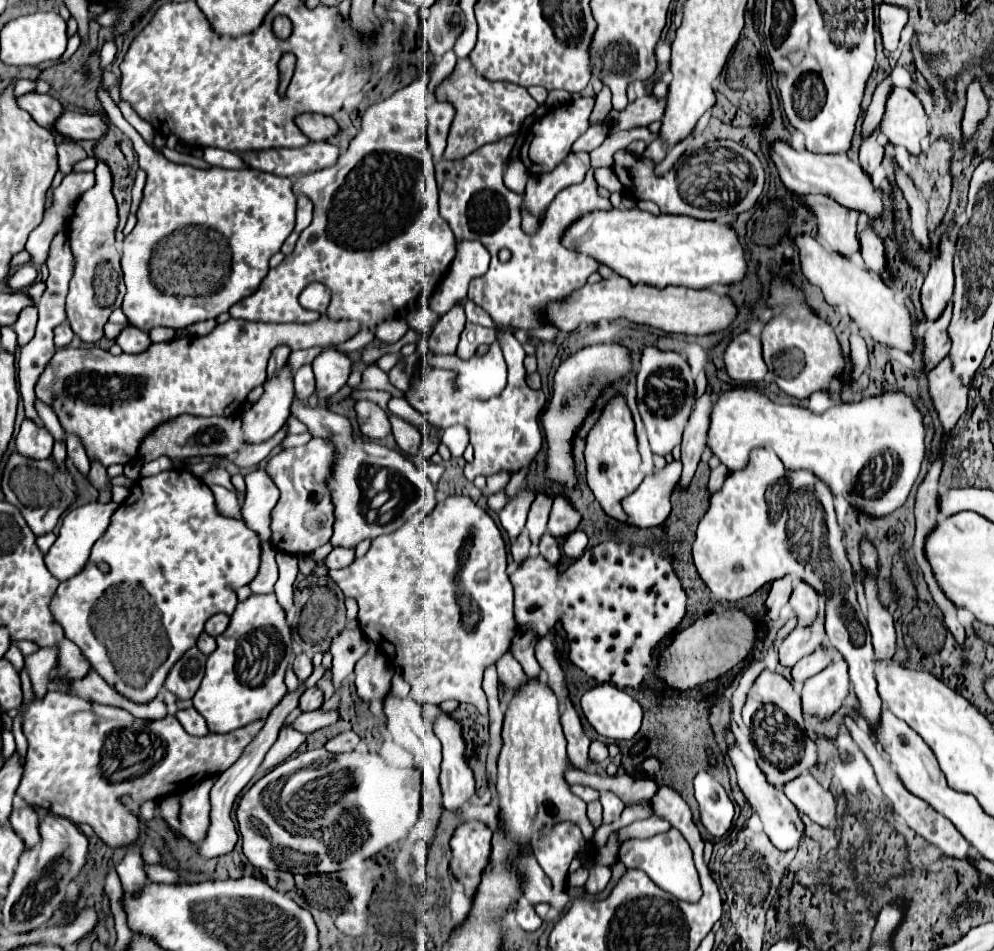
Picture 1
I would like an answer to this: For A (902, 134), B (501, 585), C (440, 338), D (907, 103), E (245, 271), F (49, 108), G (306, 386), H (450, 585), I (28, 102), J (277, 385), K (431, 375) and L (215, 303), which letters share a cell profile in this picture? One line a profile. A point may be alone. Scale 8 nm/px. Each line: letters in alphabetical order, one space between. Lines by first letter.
A D
B H
C
E L
F I
G
J
K

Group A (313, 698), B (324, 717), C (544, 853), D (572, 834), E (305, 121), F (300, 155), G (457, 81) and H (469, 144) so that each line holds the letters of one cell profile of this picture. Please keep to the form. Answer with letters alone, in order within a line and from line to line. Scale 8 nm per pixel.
A
B
C D
E
F
G H

